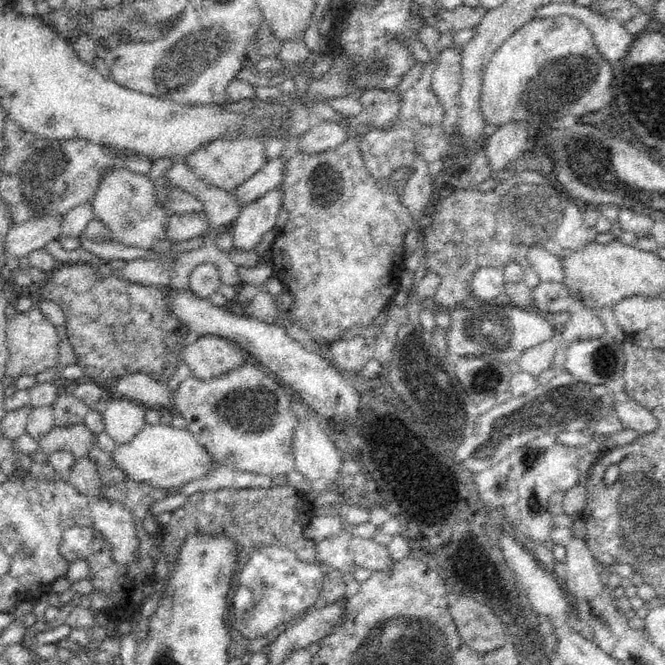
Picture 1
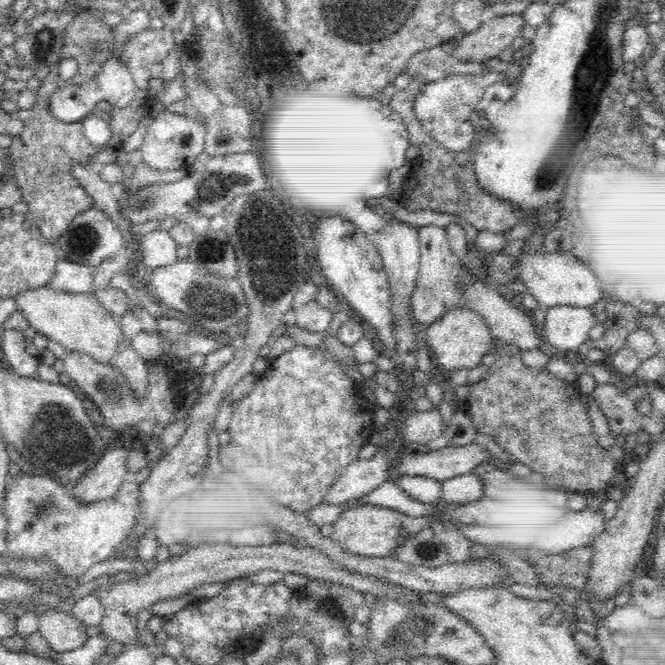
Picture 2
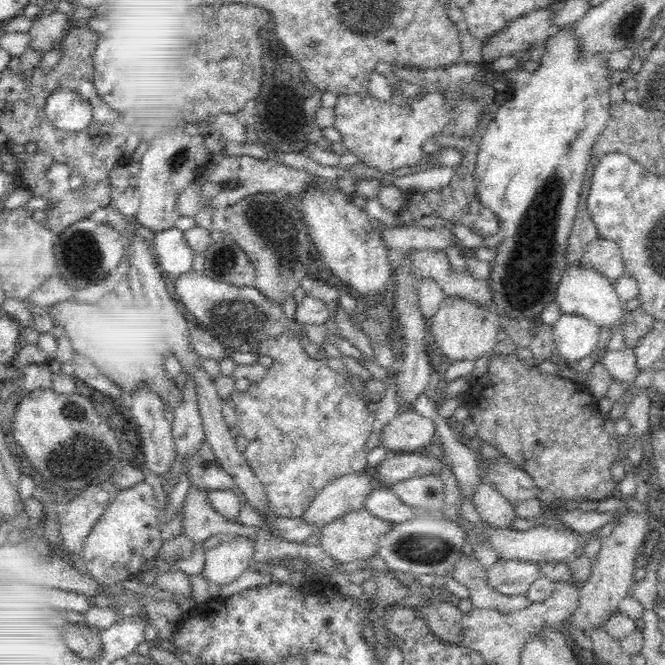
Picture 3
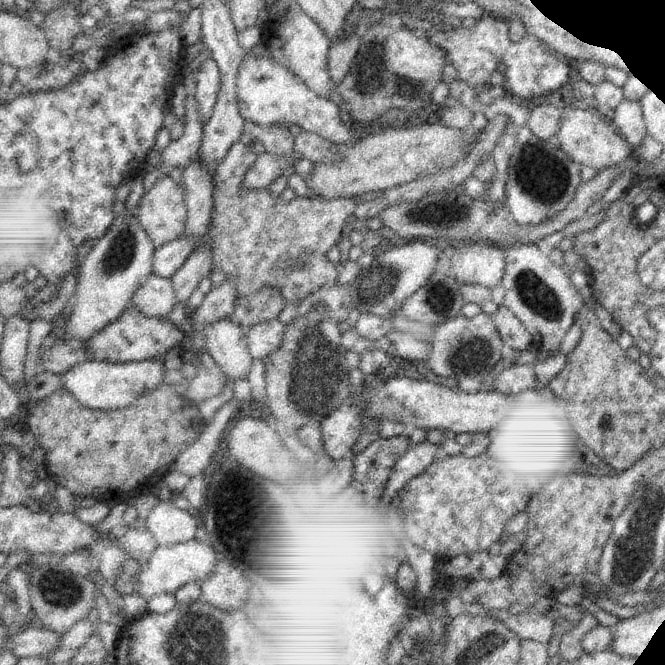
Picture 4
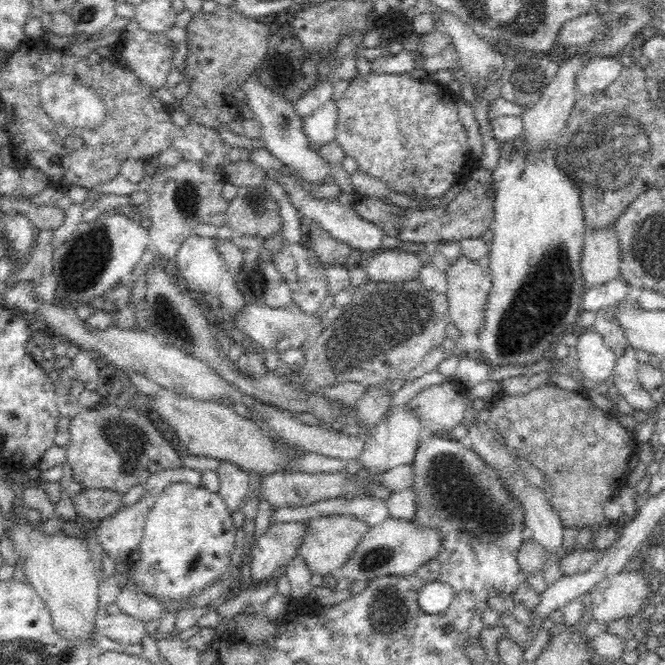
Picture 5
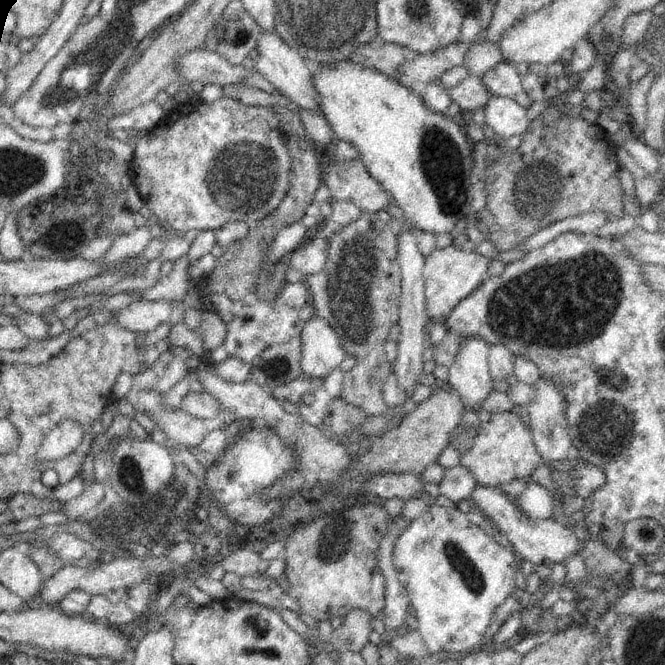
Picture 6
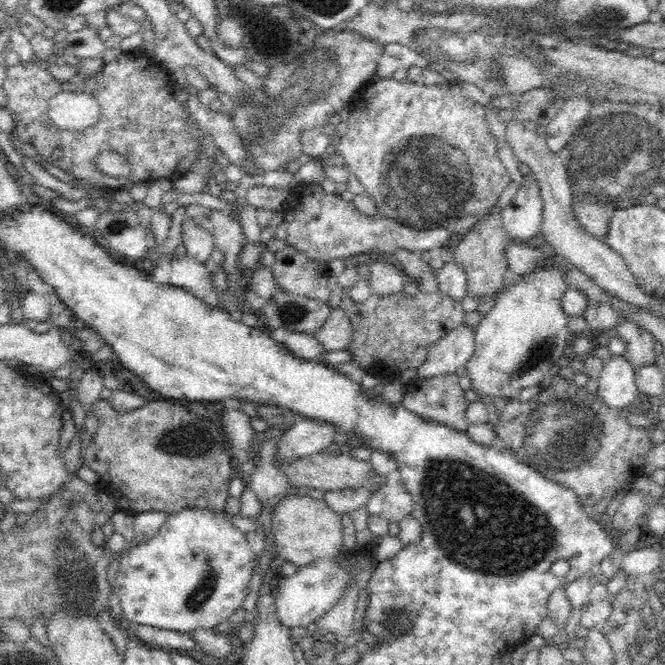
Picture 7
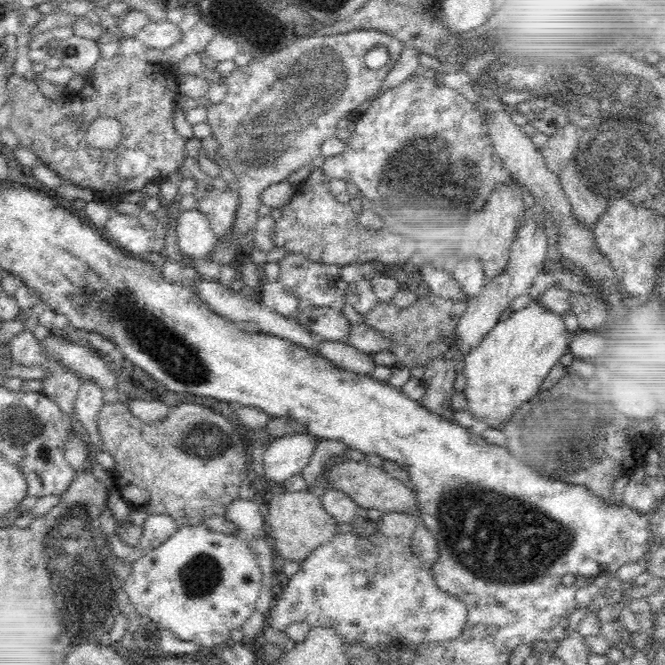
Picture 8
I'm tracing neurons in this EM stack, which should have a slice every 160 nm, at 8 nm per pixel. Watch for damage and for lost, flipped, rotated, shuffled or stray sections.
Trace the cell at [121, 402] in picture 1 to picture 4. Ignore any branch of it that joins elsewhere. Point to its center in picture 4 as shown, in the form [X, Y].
[167, 525]

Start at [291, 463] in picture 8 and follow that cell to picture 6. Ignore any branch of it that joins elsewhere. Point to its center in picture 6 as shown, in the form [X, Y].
[413, 318]

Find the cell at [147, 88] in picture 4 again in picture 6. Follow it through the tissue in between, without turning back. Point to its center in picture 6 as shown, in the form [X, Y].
[581, 305]

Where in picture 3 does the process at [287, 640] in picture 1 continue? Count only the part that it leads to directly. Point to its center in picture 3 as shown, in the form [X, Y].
[523, 34]

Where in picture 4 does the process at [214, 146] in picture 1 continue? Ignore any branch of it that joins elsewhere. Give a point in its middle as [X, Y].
[161, 212]

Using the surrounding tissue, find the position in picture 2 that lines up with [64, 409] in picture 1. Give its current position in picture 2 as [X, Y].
[612, 340]

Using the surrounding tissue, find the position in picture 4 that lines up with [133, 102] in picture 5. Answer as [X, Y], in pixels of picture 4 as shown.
[637, 316]

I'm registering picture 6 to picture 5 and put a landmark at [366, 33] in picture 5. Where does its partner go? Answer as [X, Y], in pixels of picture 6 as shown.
[93, 150]

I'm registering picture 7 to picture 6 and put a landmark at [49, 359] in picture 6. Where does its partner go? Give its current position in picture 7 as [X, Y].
[164, 103]

